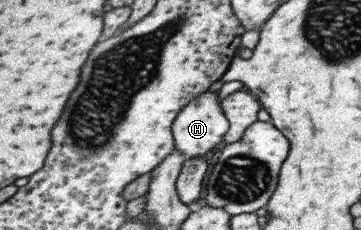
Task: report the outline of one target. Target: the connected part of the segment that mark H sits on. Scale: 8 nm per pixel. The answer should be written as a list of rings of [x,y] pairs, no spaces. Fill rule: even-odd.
[[[205,91],[198,97],[195,97],[188,105],[184,106],[183,111],[172,124],[172,133],[177,149],[186,160],[192,157],[202,157],[211,149],[214,149],[223,141],[223,137],[229,128],[229,121],[223,114],[220,100],[218,100],[218,91]]]

